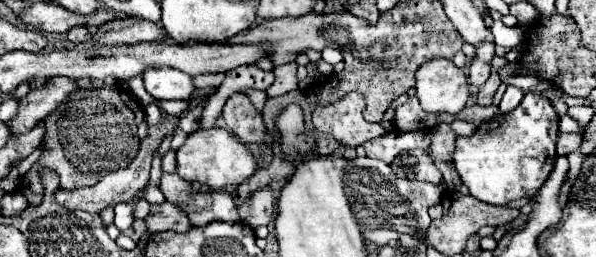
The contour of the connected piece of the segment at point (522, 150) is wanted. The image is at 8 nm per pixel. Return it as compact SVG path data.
M537 77L537 85L529 93L525 93L523 101L511 113L497 115L495 119L481 123L471 137L457 137L453 163L461 175L461 181L467 185L473 197L489 205L507 205L509 201L515 201L521 197L533 197L533 193L545 183L557 159L555 141L559 133L559 115L555 113L553 105L545 97L545 91L551 87L553 85L549 85L547 79Z

